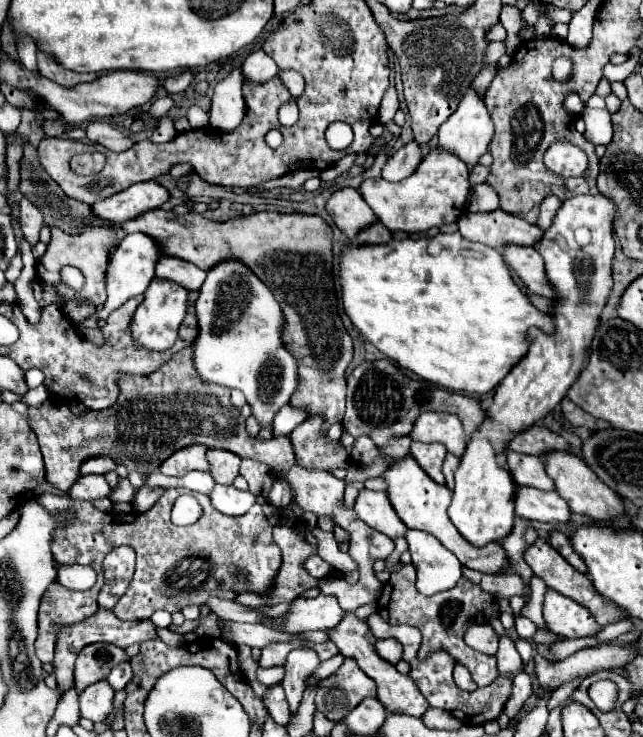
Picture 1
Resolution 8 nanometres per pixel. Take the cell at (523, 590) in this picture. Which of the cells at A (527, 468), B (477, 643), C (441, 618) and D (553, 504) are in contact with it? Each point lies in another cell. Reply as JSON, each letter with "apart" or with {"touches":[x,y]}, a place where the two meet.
{"A":"apart","B":"apart","C":{"touches":[479,586]},"D":"apart"}

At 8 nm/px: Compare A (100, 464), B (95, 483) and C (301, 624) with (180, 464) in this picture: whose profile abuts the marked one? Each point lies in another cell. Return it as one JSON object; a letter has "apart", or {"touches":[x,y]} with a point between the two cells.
{"A":"apart","B":"apart","C":"apart"}

